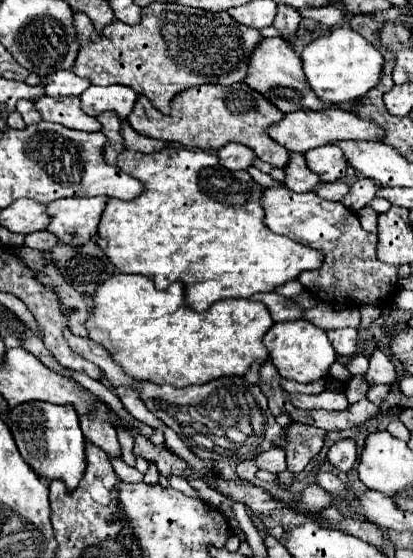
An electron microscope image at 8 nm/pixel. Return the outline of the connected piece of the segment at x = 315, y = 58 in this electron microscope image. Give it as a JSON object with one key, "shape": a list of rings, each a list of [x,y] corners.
{"shape":[[[349,27],[333,29],[331,35],[311,41],[303,49],[301,61],[307,83],[311,85],[315,95],[323,103],[337,103],[337,105],[363,97],[369,89],[373,89],[379,83],[383,69],[383,55],[367,39],[363,39]]]}

